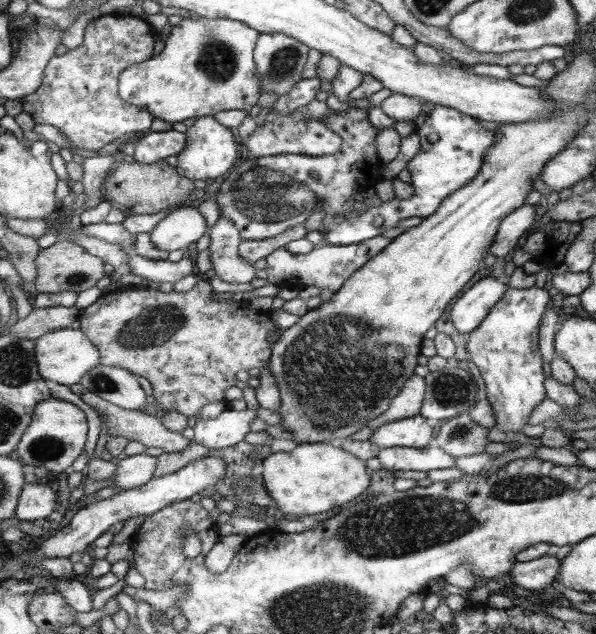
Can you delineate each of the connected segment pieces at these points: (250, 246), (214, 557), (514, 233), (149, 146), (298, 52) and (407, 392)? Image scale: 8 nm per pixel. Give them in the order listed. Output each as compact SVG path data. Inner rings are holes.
M304 222L293 228L286 229L278 236L267 240L242 240L239 245L239 255L250 264L254 264L258 260L262 260L262 258L266 259L272 252L284 249L284 246L292 242L292 240L305 238L307 235L305 224Z
M234 532L217 539L205 557L206 567L214 574L228 570L236 553L246 544L247 536Z
M526 204L502 220L496 240L493 241L492 248L490 248L490 255L500 258L506 257L508 252L512 252L518 246L518 240L527 234L526 230L534 224L534 216L536 216L534 205Z
M175 129L150 132L135 144L134 160L139 163L157 163L168 156L177 156L185 148L185 134Z
M261 33L253 56L256 58L260 94L270 91L277 97L302 79L309 46L284 33Z
M412 375L406 379L405 386L400 394L396 395L388 406L388 410L372 420L366 422L366 426L376 429L388 421L412 418L420 414L421 406L425 398L425 377Z

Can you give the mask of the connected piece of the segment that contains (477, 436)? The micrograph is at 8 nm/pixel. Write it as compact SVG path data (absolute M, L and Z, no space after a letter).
M464 413L448 419L441 426L434 446L440 447L454 458L481 454L490 442L488 431L486 427L472 421L468 413Z

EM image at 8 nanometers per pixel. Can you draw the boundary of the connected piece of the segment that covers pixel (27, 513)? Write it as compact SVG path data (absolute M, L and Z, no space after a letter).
M53 480L41 483L26 483L18 499L16 515L20 521L35 521L48 517L56 506L56 492L52 490Z

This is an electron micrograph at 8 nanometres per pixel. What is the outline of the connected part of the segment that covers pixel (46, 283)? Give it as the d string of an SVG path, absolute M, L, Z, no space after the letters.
M59 240L50 248L41 250L35 257L36 279L34 284L40 293L56 294L64 290L82 292L88 288L94 288L96 282L104 276L104 262L102 258L86 253L84 248L69 240Z

